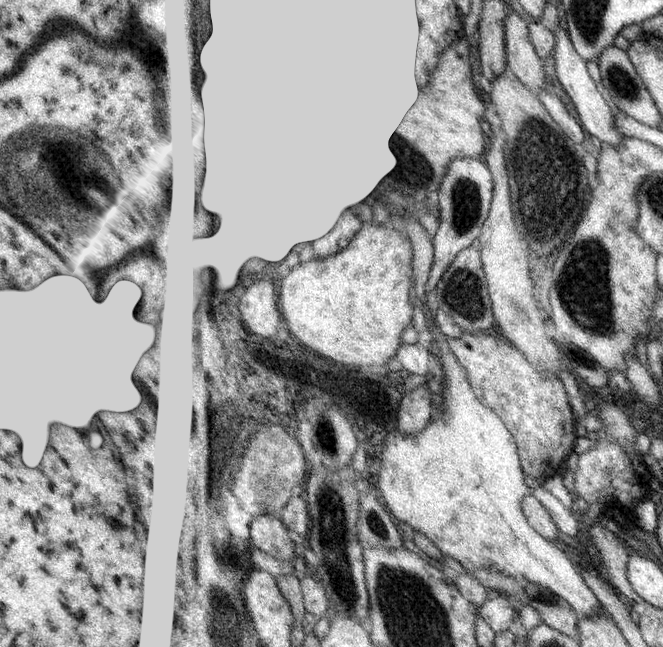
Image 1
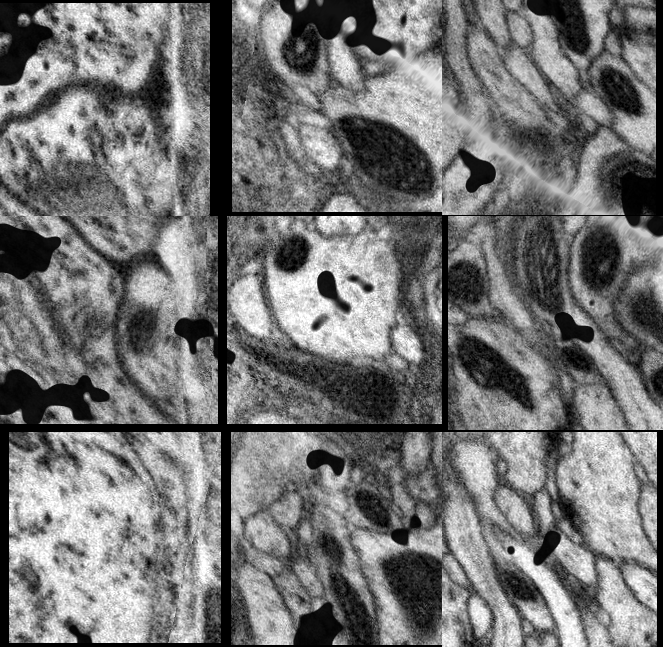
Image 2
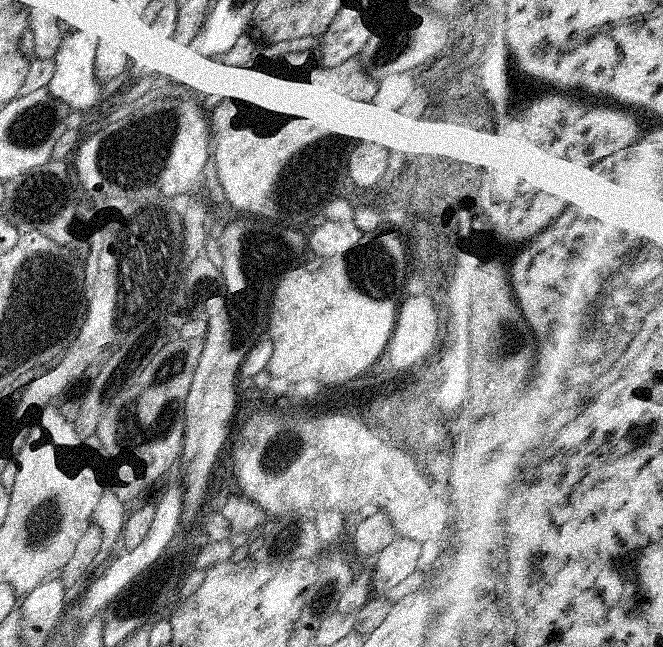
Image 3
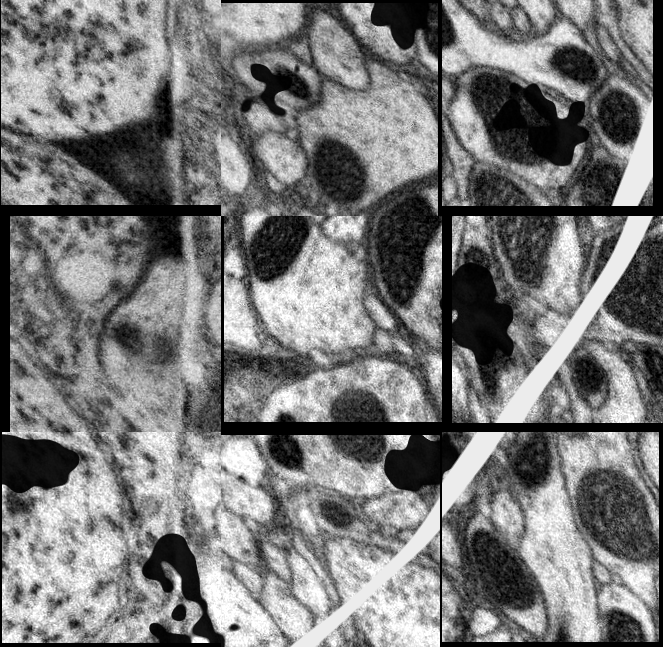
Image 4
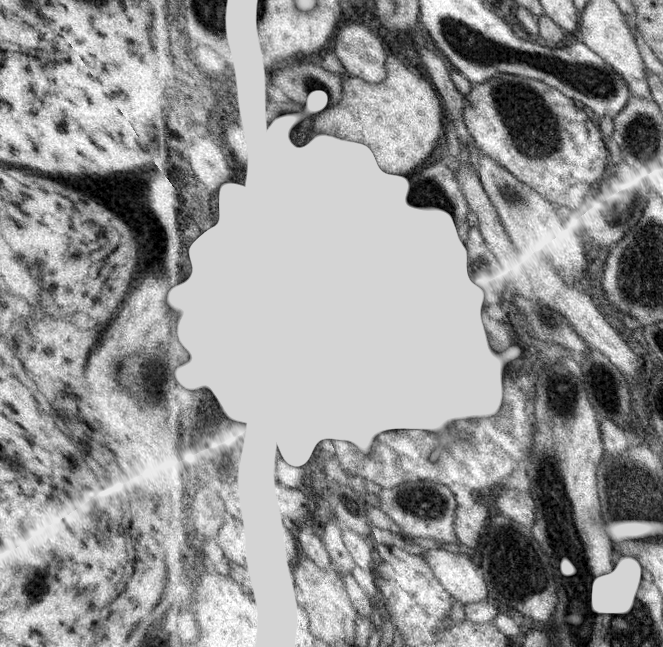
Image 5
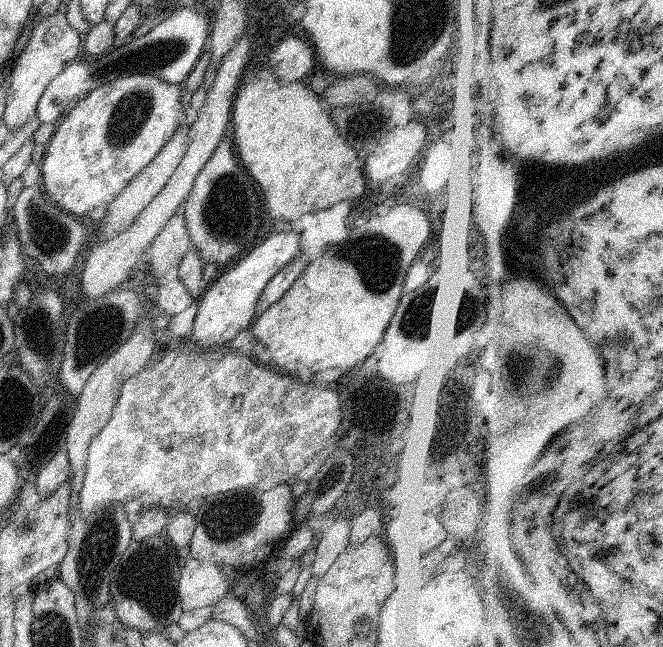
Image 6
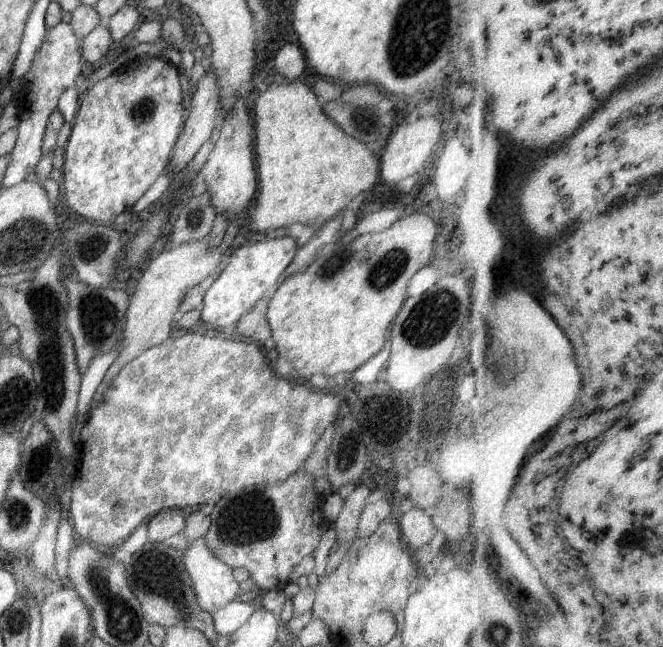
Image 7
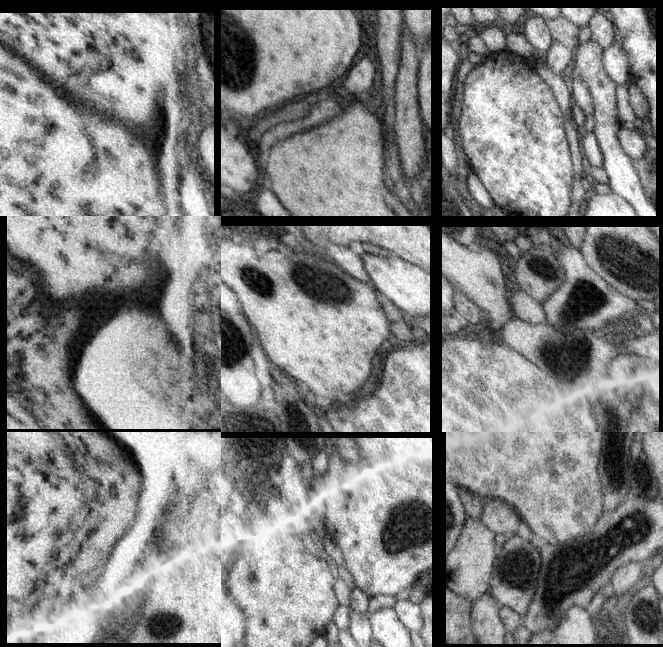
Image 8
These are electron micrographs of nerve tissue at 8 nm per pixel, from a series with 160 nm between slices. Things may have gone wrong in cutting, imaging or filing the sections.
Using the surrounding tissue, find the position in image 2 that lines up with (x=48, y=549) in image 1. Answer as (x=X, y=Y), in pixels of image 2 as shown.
(x=69, y=566)

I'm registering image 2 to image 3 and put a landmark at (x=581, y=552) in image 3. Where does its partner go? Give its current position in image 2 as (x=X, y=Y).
(x=76, y=549)

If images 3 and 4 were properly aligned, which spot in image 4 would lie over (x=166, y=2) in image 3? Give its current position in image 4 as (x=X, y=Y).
(x=498, y=10)

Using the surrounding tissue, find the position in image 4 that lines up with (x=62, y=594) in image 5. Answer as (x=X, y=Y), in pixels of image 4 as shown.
(x=53, y=577)

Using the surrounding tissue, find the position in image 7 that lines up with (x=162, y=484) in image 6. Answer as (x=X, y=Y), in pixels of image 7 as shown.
(x=177, y=485)

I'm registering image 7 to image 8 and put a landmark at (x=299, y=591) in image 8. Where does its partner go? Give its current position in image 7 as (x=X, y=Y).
(x=358, y=587)

